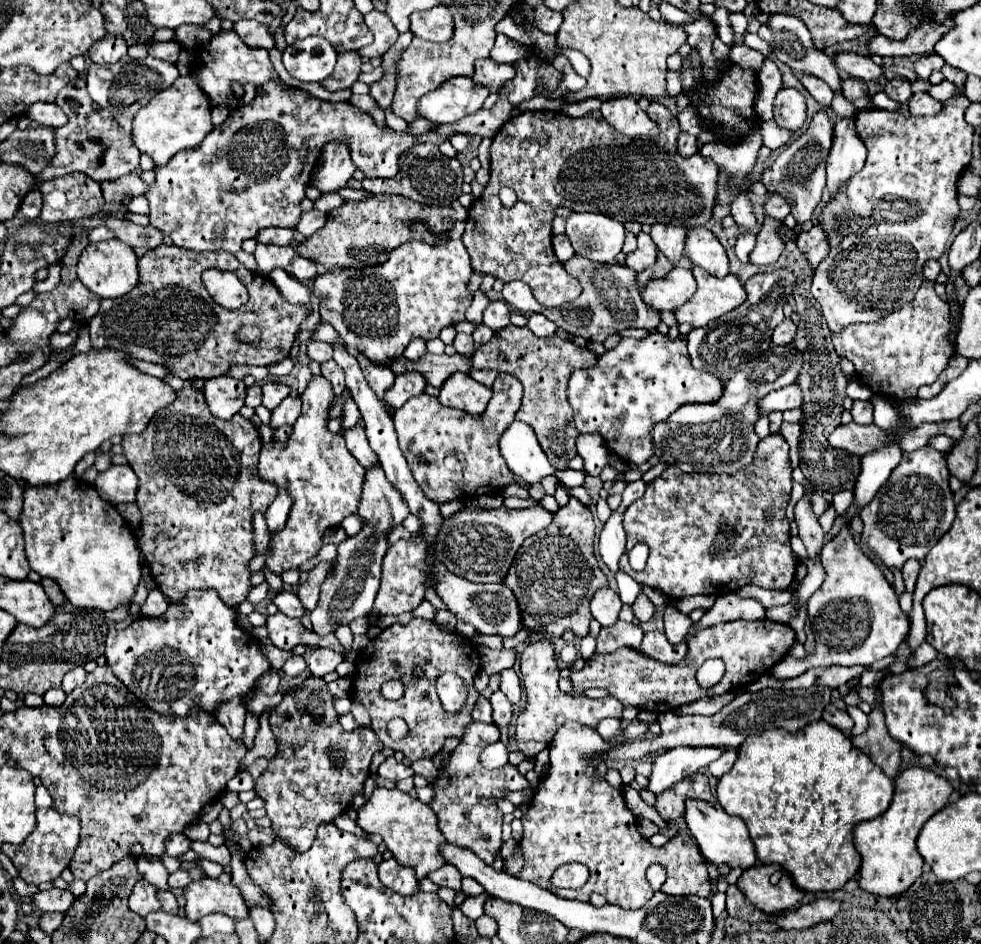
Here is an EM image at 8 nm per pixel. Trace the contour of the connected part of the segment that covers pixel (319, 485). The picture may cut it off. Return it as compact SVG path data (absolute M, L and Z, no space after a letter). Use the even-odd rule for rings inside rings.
M312 375L300 399L302 413L294 423L294 431L288 443L264 445L258 465L262 479L278 487L286 487L292 497L292 511L286 529L272 535L272 555L266 559L266 567L276 575L296 569L304 561L316 557L322 549L324 531L340 525L344 517L356 513L366 475L366 469L348 453L342 433L330 433L326 429L328 409L334 399L334 391L328 379L322 375Z

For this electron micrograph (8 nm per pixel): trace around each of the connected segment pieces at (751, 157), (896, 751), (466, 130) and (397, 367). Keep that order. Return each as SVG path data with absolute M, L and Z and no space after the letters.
M758 119L754 129L748 133L748 139L742 139L739 146L726 146L720 143L706 143L700 149L700 155L716 161L720 169L724 169L732 179L732 189L740 189L752 165L756 163L758 149L762 147L762 121Z
M878 707L872 709L872 713L868 715L868 721L870 721L870 725L868 725L866 733L852 737L852 743L860 751L864 751L864 755L868 755L872 759L872 763L876 763L890 779L896 779L896 775L900 773L902 745L888 735L888 729L884 723L884 713Z
M500 93L500 101L492 109L480 109L478 113L464 117L456 123L450 125L440 125L436 129L438 135L450 137L454 133L464 133L464 135L478 135L478 137L494 137L502 123L508 121L508 115L512 111L512 105L506 101L506 97Z
M426 353L422 359L410 363L406 359L396 359L392 363L392 371L396 375L400 373L406 373L406 371L420 371L428 383L432 383L434 387L442 387L442 383L452 375L452 373L470 373L472 369L472 355L460 355L460 353L454 353L454 355L432 355L432 353Z

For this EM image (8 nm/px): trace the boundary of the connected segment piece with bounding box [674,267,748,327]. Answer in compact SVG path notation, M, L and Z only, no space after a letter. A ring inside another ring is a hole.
M692 267L698 289L694 297L674 311L678 323L688 323L692 327L704 327L708 321L740 307L748 297L744 283L728 273L724 279L708 275L700 267Z

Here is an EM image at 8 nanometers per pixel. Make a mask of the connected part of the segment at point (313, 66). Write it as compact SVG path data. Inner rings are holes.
M318 35L300 39L282 53L284 67L298 81L324 81L334 71L336 59L336 49Z

